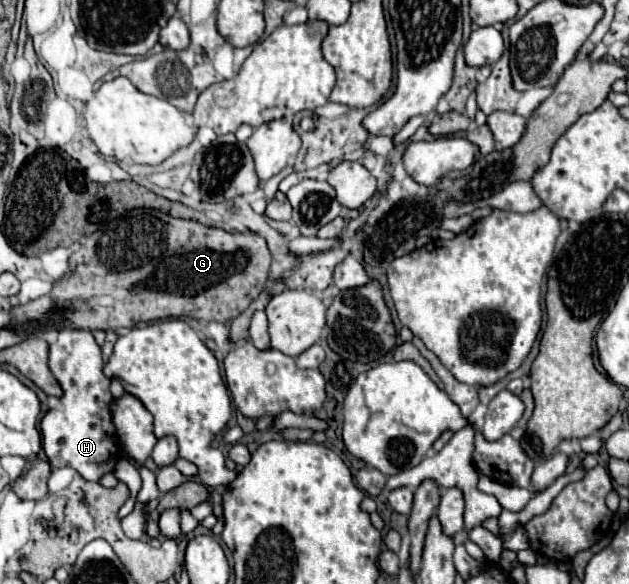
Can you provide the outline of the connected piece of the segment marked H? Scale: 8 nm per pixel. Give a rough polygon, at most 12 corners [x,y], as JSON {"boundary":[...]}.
{"boundary":[[60,329],[48,367],[64,409],[40,421],[54,467],[86,481],[122,449],[110,379],[86,329]]}

